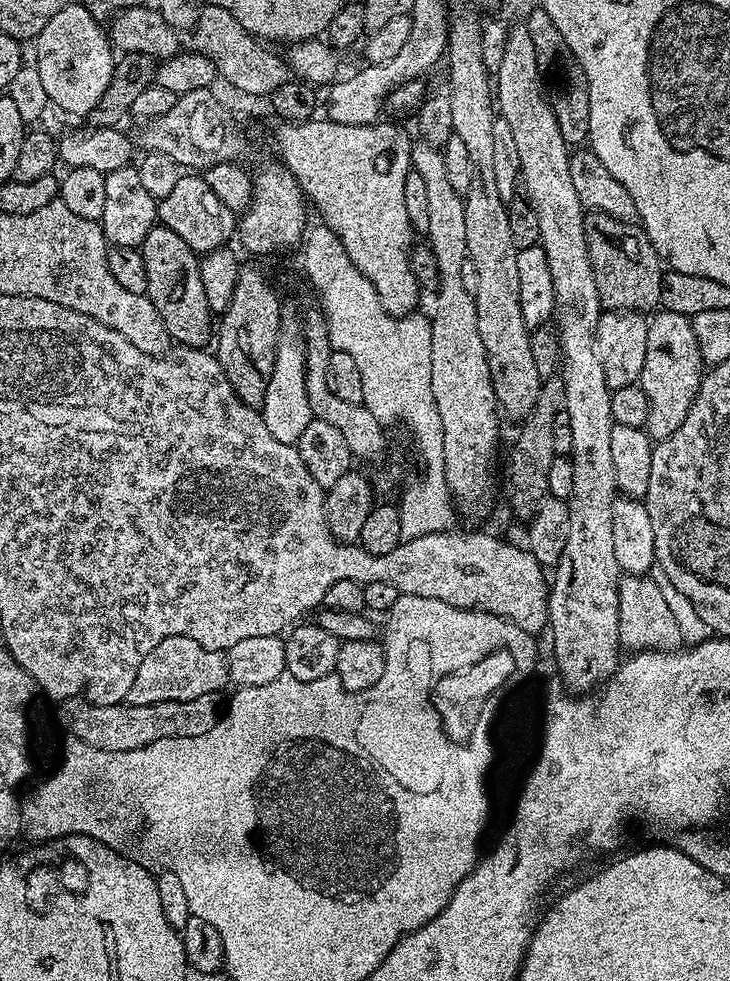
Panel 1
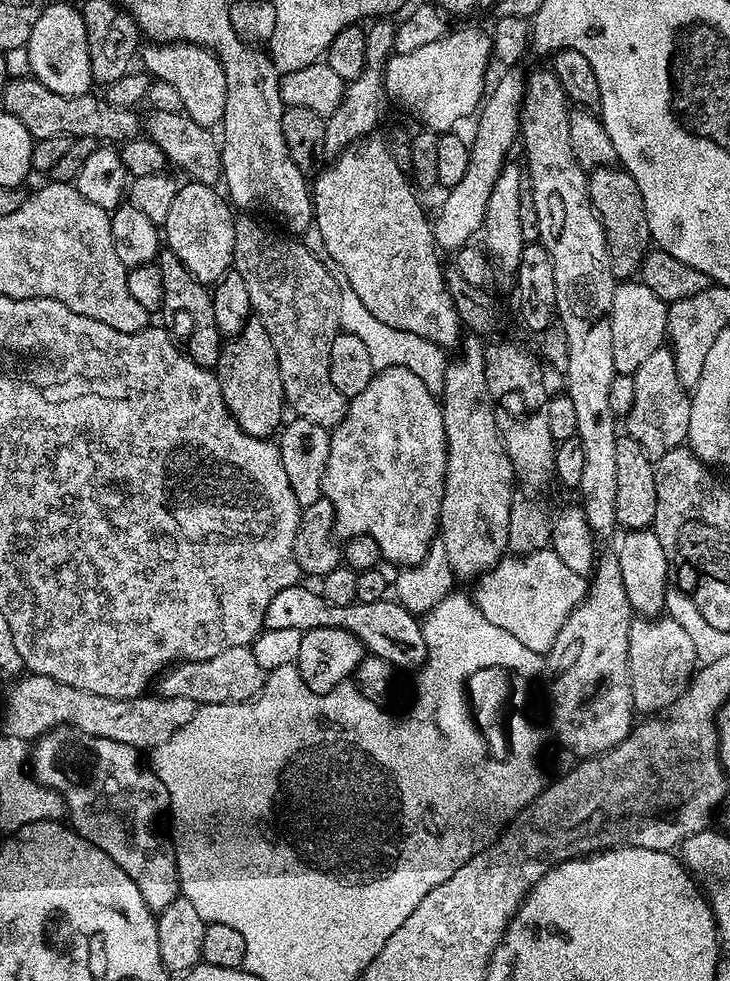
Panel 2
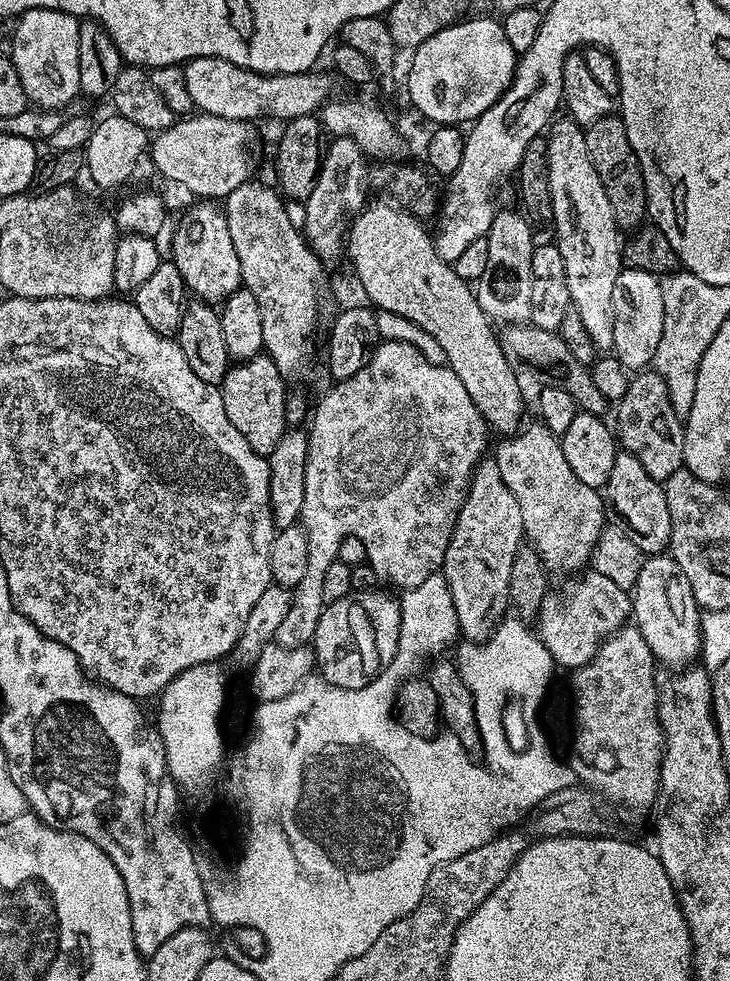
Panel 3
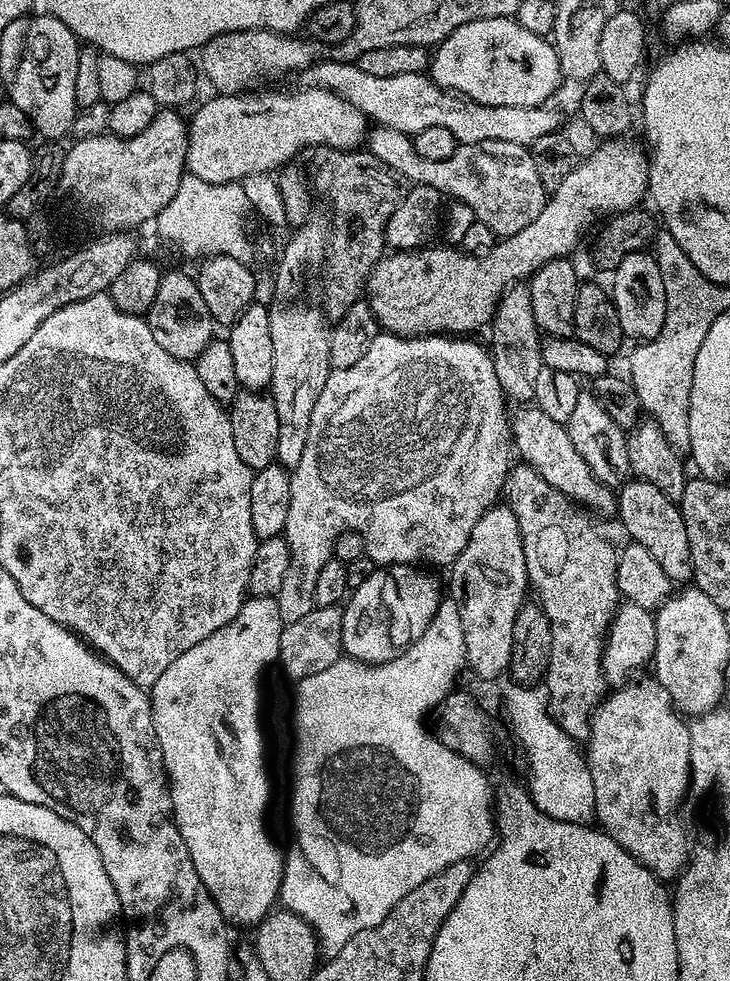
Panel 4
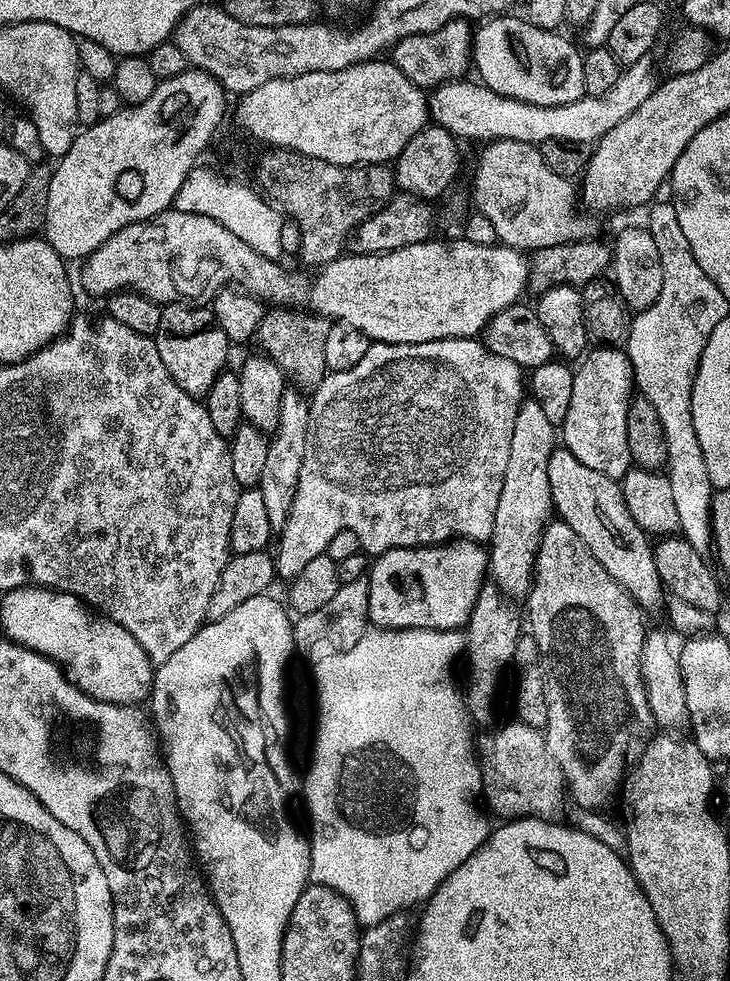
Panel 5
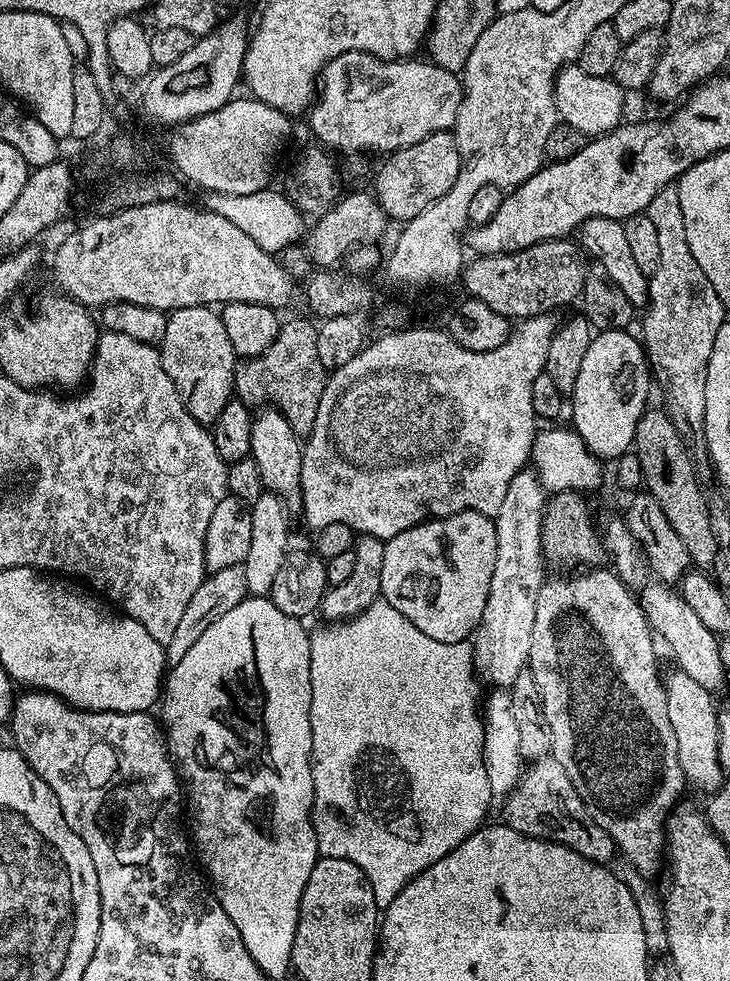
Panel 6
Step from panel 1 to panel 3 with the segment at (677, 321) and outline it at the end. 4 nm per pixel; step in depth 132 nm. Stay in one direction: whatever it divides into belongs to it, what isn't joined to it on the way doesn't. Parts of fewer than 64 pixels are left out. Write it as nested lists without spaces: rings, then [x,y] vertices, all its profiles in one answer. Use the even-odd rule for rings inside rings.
[[[655,370],[637,371],[615,408],[614,435],[619,447],[638,458],[650,477],[663,482],[684,467],[684,420],[674,414],[666,384]]]

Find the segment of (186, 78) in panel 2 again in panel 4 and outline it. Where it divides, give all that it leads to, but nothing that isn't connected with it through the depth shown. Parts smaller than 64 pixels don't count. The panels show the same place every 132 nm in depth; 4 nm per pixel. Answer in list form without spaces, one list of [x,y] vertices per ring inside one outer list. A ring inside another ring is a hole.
[[[324,59],[299,73],[298,80],[303,87],[330,90],[346,98],[350,106],[358,106],[358,110],[362,110],[362,114],[379,127],[402,130],[402,134],[407,136],[417,136],[430,126],[442,126],[454,134],[457,144],[501,140],[530,146],[542,138],[542,134],[550,134],[561,127],[560,116],[551,106],[480,105],[464,95],[440,87],[423,71],[409,70],[394,74],[394,78],[374,78],[374,74],[366,74],[359,63]]]

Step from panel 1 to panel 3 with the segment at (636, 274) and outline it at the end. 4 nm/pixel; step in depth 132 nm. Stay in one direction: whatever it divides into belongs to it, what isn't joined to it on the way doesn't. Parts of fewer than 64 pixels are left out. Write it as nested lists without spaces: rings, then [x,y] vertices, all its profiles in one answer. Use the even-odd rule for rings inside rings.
[[[616,114],[598,118],[598,122],[587,125],[584,137],[590,162],[594,162],[594,170],[598,170],[598,178],[602,178],[606,198],[610,198],[610,210],[614,210],[616,227],[621,230],[627,228],[635,230],[641,227],[648,216],[646,186],[638,158],[632,153],[630,138],[626,138],[626,126],[623,120]]]

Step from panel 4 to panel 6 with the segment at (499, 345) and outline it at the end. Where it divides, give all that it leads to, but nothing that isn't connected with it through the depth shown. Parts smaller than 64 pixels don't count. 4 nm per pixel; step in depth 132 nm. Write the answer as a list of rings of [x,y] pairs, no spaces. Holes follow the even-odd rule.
[[[535,471],[514,474],[505,501],[495,516],[498,550],[495,554],[494,574],[490,580],[490,594],[479,626],[472,636],[473,663],[477,671],[496,684],[510,688],[518,674],[525,671],[530,654],[534,616],[537,614],[538,594],[546,582],[547,561],[541,548],[541,524],[548,493]]]

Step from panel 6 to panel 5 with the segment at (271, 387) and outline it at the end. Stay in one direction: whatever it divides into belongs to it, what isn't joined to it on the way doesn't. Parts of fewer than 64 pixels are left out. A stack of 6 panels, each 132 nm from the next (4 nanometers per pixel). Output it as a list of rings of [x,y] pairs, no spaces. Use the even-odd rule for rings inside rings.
[[[272,306],[265,311],[254,340],[260,343],[259,351],[272,359],[291,383],[292,380],[296,383],[293,385],[314,390],[324,381],[328,372],[326,354],[322,354],[326,347],[326,334],[330,334],[327,316],[317,316],[315,312],[296,306]]]

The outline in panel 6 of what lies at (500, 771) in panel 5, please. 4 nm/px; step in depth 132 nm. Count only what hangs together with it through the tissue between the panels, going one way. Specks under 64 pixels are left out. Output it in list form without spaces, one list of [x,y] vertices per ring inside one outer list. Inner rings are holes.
[[[545,758],[529,763],[520,773],[520,780],[514,791],[503,797],[502,804],[503,823],[524,836],[553,840],[596,864],[607,865],[608,859],[617,855],[616,843],[588,813],[578,790],[574,790],[574,782],[570,782],[570,774],[562,770],[562,762]]]

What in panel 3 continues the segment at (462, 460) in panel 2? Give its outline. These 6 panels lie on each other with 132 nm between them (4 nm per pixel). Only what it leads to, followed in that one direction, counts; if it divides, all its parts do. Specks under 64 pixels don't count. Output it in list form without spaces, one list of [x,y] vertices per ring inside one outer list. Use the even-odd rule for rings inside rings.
[[[485,458],[476,465],[472,472],[472,481],[468,487],[466,498],[462,502],[462,510],[458,514],[458,522],[454,526],[454,534],[450,538],[450,546],[446,546],[444,555],[443,576],[449,584],[450,595],[457,610],[459,635],[468,642],[487,640],[500,621],[505,619],[509,611],[510,601],[510,569],[514,566],[516,551],[525,539],[522,526],[522,510],[514,494],[510,494],[510,486],[502,482],[502,474],[498,470],[495,459]]]

